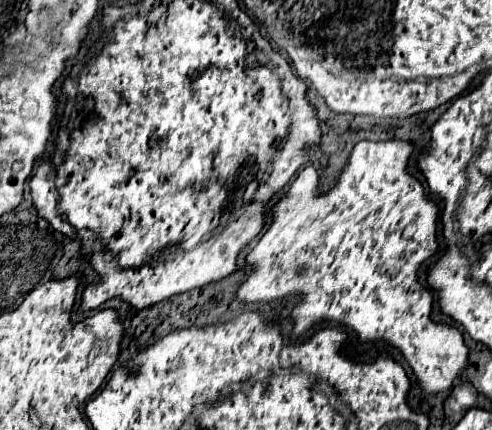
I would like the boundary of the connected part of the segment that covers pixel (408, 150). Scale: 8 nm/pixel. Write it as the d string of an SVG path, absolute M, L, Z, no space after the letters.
M360 141L350 153L350 163L342 171L338 185L324 195L316 193L316 169L306 167L292 183L290 193L274 207L274 221L270 229L246 257L246 263L252 265L254 271L240 285L236 299L244 303L270 303L276 299L298 295L300 303L292 311L292 339L298 339L300 333L308 331L312 325L320 321L340 323L366 341L374 341L376 337L386 339L402 351L404 359L414 369L422 391L438 393L450 389L452 381L466 365L468 347L464 345L462 333L458 329L434 323L430 319L434 299L432 293L418 283L420 265L438 251L438 207L428 197L424 197L422 185L406 171L406 163L412 155L412 149L412 143L402 141L382 141L382 145L374 141Z

